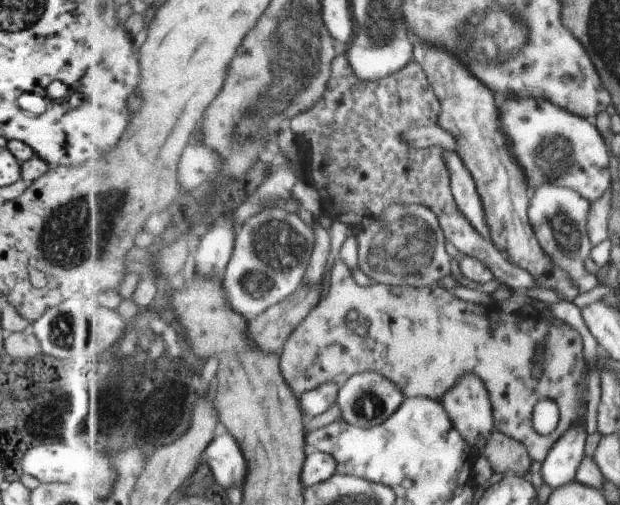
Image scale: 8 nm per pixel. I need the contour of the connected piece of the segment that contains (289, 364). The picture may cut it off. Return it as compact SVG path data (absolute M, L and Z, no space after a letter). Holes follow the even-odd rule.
M341 260L334 263L334 266L331 269L329 283L329 292L320 300L319 305L307 315L307 318L300 323L295 331L291 333L291 337L288 338L288 341L280 352L283 376L287 379L287 382L291 385L291 388L295 391L298 397L301 397L307 391L316 389L316 386L320 386L323 383L334 382L342 386L353 375L367 371L375 371L381 373L388 379L393 379L401 387L401 390L408 398L427 397L442 402L444 394L447 394L447 391L451 390L452 386L455 386L460 382L460 379L463 378L464 374L476 374L484 380L484 383L487 384L489 389L489 395L491 396L491 402L494 409L495 427L498 428L501 433L504 433L504 435L508 435L510 438L515 438L521 443L524 443L529 450L531 460L540 462L540 464L543 464L546 461L548 455L551 454L552 447L555 447L556 441L566 435L567 431L570 431L572 427L576 427L576 425L585 425L586 407L588 403L588 369L586 361L584 360L582 337L580 337L580 333L578 333L574 327L570 327L570 325L567 325L564 322L561 325L550 325L543 319L530 318L526 319L526 321L488 321L488 319L484 319L484 305L463 301L452 295L449 290L438 287L437 284L413 287L407 285L374 283L372 286L364 286L355 280L353 271L349 270L347 264L342 263ZM540 347L544 347L544 368L542 369L542 376L536 377L536 375L534 375L534 366L536 359L538 359L537 353ZM546 397L548 397L548 399L554 399L561 411L559 427L556 429L556 432L551 435L542 435L542 433L538 433L536 427L534 427L534 411L536 405L540 403L541 399L546 399Z

